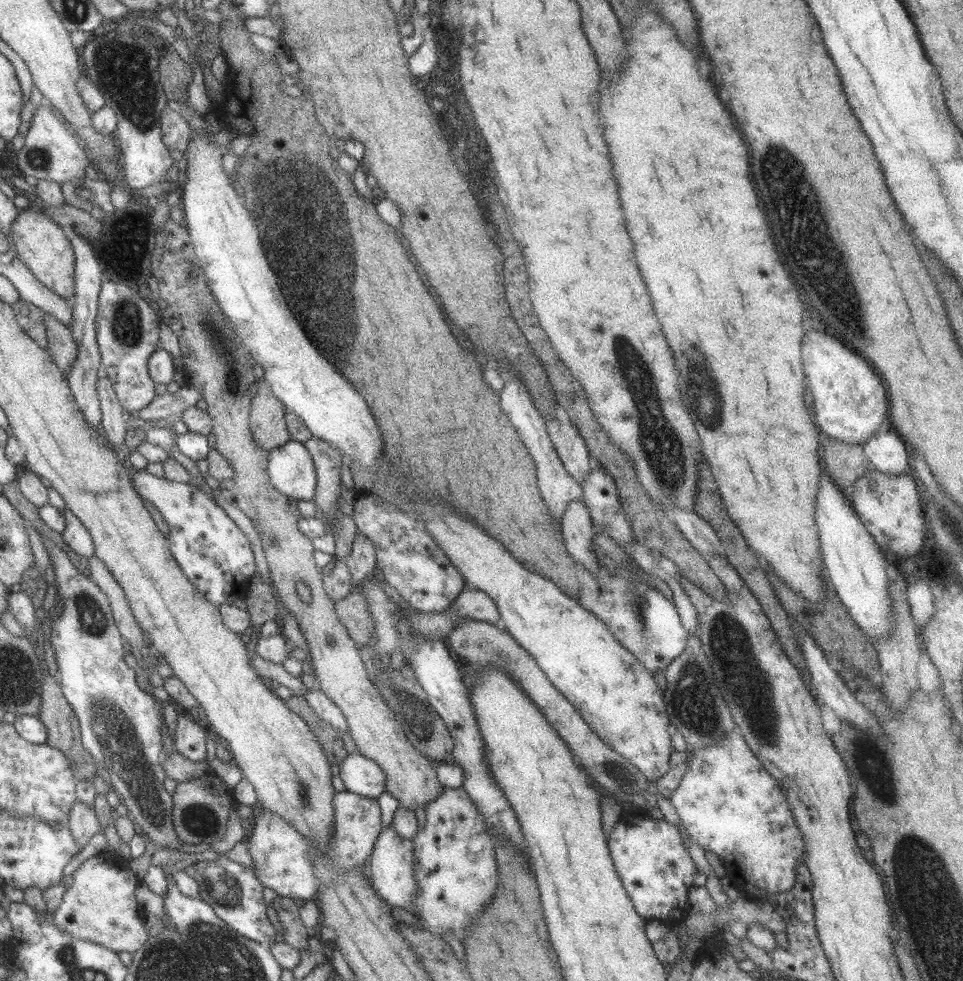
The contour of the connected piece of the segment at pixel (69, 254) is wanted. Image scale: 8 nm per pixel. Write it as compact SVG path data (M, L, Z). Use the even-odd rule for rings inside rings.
M28 208L20 209L18 218L12 225L12 249L17 251L20 260L35 274L44 286L58 296L74 298L75 291L75 252L72 243L64 235L62 228L48 215L36 213Z

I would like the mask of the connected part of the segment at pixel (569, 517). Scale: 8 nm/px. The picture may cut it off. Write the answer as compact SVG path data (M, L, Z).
M577 500L571 502L561 524L565 549L578 566L594 573L604 571L593 549L593 540L597 533L588 508Z

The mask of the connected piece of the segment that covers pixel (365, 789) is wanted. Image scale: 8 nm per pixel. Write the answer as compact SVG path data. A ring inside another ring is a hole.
M358 752L344 757L344 760L339 764L339 768L339 777L343 780L345 790L348 792L377 799L384 791L386 791L385 784L387 778L381 766L378 766L372 759L366 758Z

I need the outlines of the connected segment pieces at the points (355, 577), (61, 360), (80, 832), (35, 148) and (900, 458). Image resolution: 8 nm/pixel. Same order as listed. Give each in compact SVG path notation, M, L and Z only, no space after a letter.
M357 532L352 552L348 555L346 562L352 575L351 588L353 590L357 590L363 580L377 570L376 552L374 552L372 542L364 538L364 534Z
M47 312L44 320L49 342L46 349L50 353L51 359L66 377L78 356L80 346L74 340L71 327L62 324L52 314L47 314Z
M77 800L72 807L68 826L80 851L90 842L90 838L100 832L101 826L95 809Z
M44 102L32 116L24 148L17 152L18 166L24 176L35 176L37 179L56 181L58 184L86 177L84 168L90 162L90 156L86 155L78 141L68 130L68 126L52 112L49 104Z
M896 430L879 431L866 444L864 453L871 468L894 475L909 473L908 448Z

